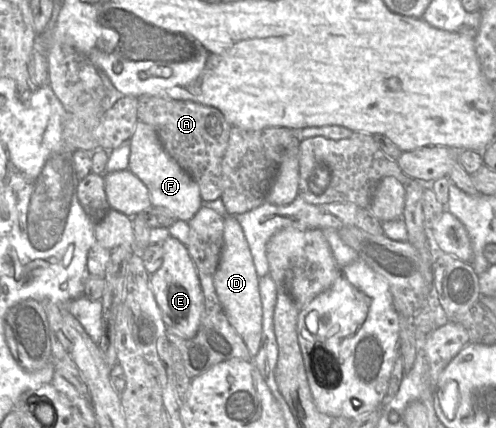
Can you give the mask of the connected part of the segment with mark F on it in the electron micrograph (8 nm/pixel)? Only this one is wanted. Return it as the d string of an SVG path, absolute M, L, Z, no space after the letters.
M138 120L129 144L128 169L148 188L152 206L168 210L175 220L188 222L202 204L197 182L166 152L151 125Z

